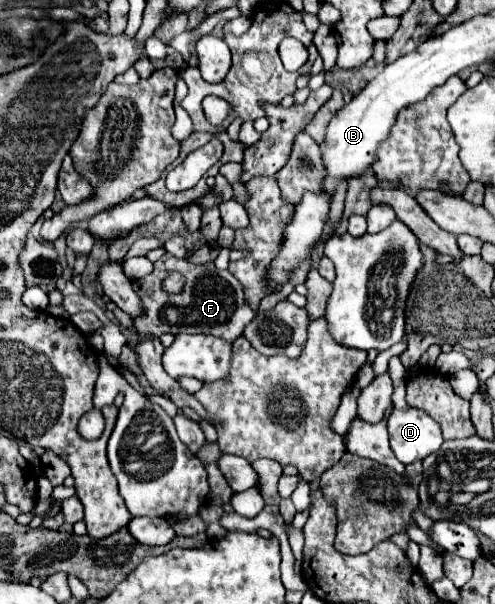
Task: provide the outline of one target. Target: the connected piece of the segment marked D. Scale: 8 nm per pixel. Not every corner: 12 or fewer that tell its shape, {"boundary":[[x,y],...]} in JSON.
{"boundary":[[399,356],[388,363],[394,410],[390,446],[402,464],[436,452],[440,424],[408,408],[406,369]]}

